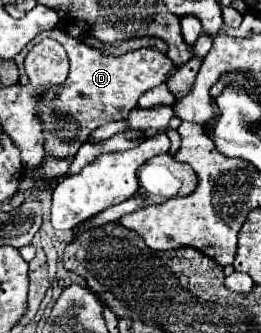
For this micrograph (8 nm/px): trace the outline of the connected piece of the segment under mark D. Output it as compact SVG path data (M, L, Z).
M49 29L39 33L31 45L45 37L57 39L65 47L71 61L71 71L65 83L49 87L37 95L37 117L43 125L45 155L49 157L73 157L97 127L109 121L127 119L129 111L137 107L137 99L145 91L165 83L175 71L173 61L155 49L137 49L121 57L107 57L99 49L87 47L85 43L69 37L63 29Z

